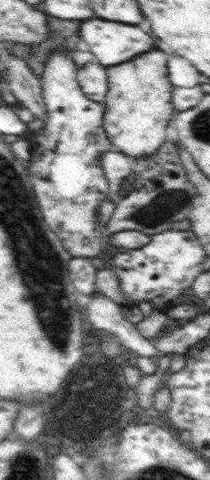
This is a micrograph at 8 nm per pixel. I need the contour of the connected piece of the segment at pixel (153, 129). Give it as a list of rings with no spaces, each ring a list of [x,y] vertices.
[[[145,53],[134,59],[106,68],[108,88],[104,97],[102,129],[117,151],[133,159],[142,159],[157,153],[167,139],[167,122],[172,119],[174,110],[171,103],[174,85],[169,81],[165,69],[167,55]]]

